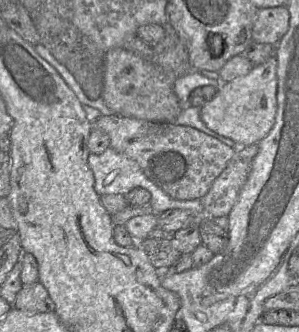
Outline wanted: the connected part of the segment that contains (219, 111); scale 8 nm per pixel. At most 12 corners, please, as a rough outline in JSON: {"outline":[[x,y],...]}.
{"outline":[[277,60],[200,108],[214,132],[258,144],[277,113]]}

